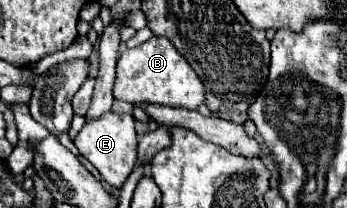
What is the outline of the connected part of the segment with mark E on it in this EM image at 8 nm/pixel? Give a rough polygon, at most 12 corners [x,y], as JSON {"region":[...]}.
{"region":[[108,112],[74,146],[112,188],[136,164],[134,118]]}

